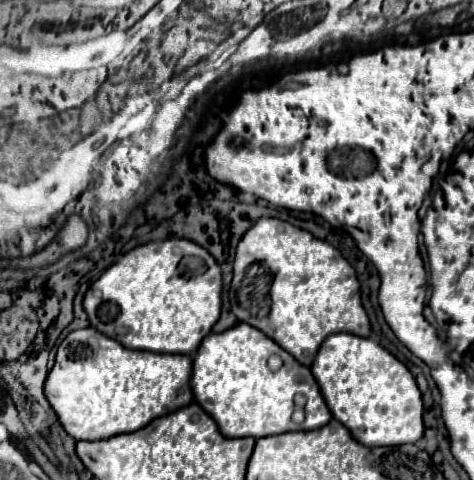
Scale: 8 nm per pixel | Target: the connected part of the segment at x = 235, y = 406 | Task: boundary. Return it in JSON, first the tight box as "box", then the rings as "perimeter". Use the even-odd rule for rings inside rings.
{"box":[191,324,331,440],"perimeter":[[[237,324],[221,334],[213,332],[203,340],[193,356],[191,390],[201,408],[217,422],[219,432],[225,438],[251,436],[257,440],[289,430],[315,430],[331,420],[331,412],[311,370],[249,324]],[[297,394],[307,398],[303,424],[295,424],[291,420]]]}

